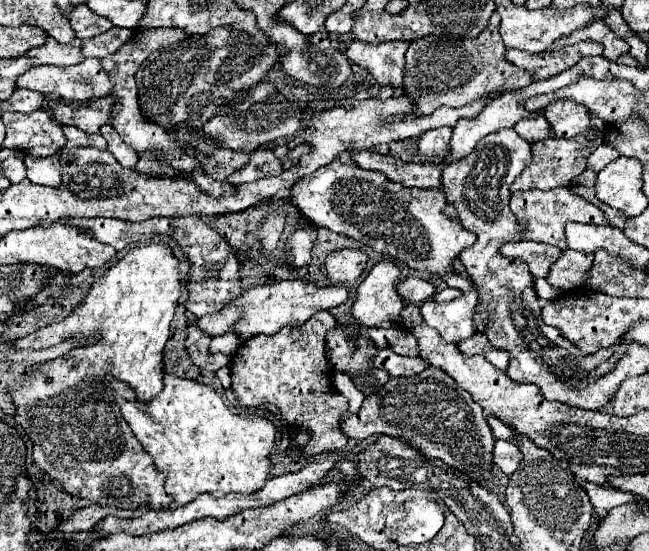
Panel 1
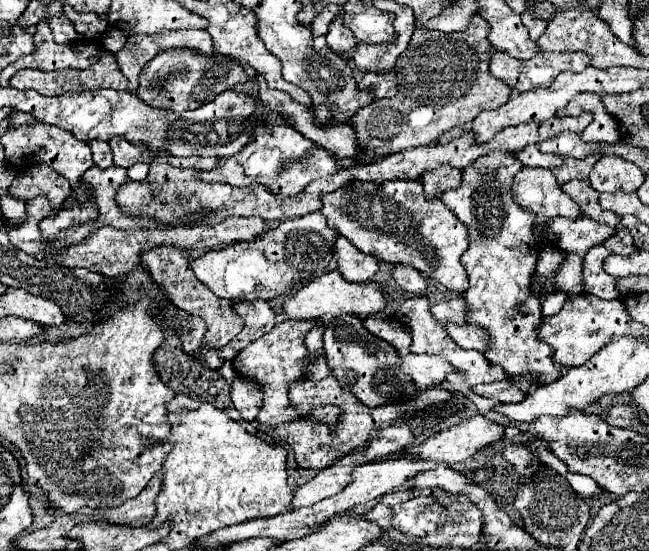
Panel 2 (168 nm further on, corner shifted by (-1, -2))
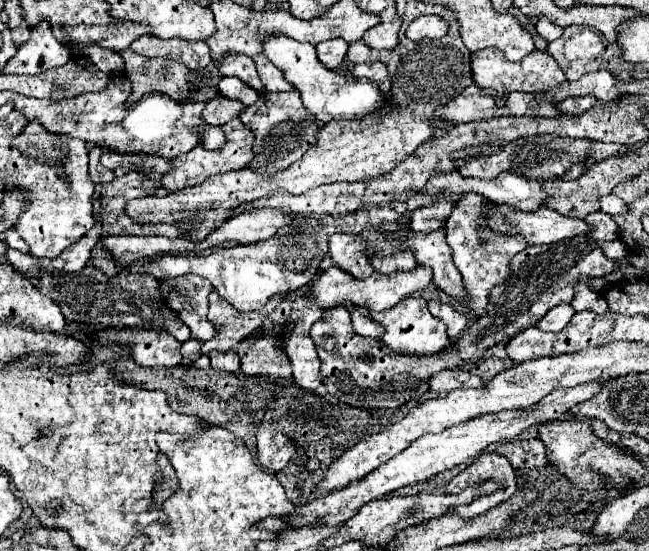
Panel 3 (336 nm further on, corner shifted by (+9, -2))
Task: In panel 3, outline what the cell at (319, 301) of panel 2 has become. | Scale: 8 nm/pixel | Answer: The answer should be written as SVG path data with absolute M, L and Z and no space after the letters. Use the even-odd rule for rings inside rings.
M330 267L312 283L310 301L316 303L320 309L332 309L338 305L346 305L346 307L362 307L368 311L386 311L394 307L400 299L426 289L430 283L432 283L432 273L426 267L416 267L410 273L404 273L404 271L398 271L392 275L372 273L368 279L362 279L362 281L354 281L354 277L350 277L348 273L342 273L342 269L338 267Z

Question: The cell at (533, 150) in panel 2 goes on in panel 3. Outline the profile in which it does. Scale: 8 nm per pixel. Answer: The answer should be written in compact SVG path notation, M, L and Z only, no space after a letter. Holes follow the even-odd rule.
M538 135L538 137L524 137L522 141L514 141L514 145L508 145L506 149L498 151L490 157L478 157L474 161L466 161L460 167L460 173L464 177L480 177L480 179L496 179L502 171L514 171L524 173L528 177L542 177L542 179L554 179L562 177L562 173L574 163L586 159L586 145L590 141L586 139L568 139L558 135Z

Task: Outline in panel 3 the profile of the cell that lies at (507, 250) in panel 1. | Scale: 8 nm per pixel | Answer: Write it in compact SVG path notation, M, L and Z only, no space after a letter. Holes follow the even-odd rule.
M578 281L578 285L574 285L574 299L570 305L574 307L574 311L584 311L584 309L590 309L594 313L606 313L608 311L606 301L582 281Z

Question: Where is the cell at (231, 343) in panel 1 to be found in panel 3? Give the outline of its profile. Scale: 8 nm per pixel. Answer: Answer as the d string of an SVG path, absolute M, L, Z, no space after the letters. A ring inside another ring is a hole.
M198 275L162 277L158 279L160 295L164 303L178 313L178 317L190 327L192 339L210 341L218 329L208 321L208 293L212 285L208 279Z

